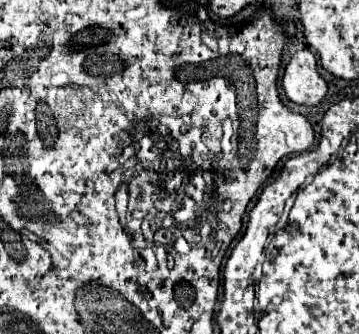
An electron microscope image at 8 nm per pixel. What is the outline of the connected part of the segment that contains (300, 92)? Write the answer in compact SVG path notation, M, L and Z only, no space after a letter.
M300 49L294 53L294 57L284 69L282 89L288 101L296 105L314 107L324 99L328 85L320 77L316 67L316 57L312 55L310 49Z

